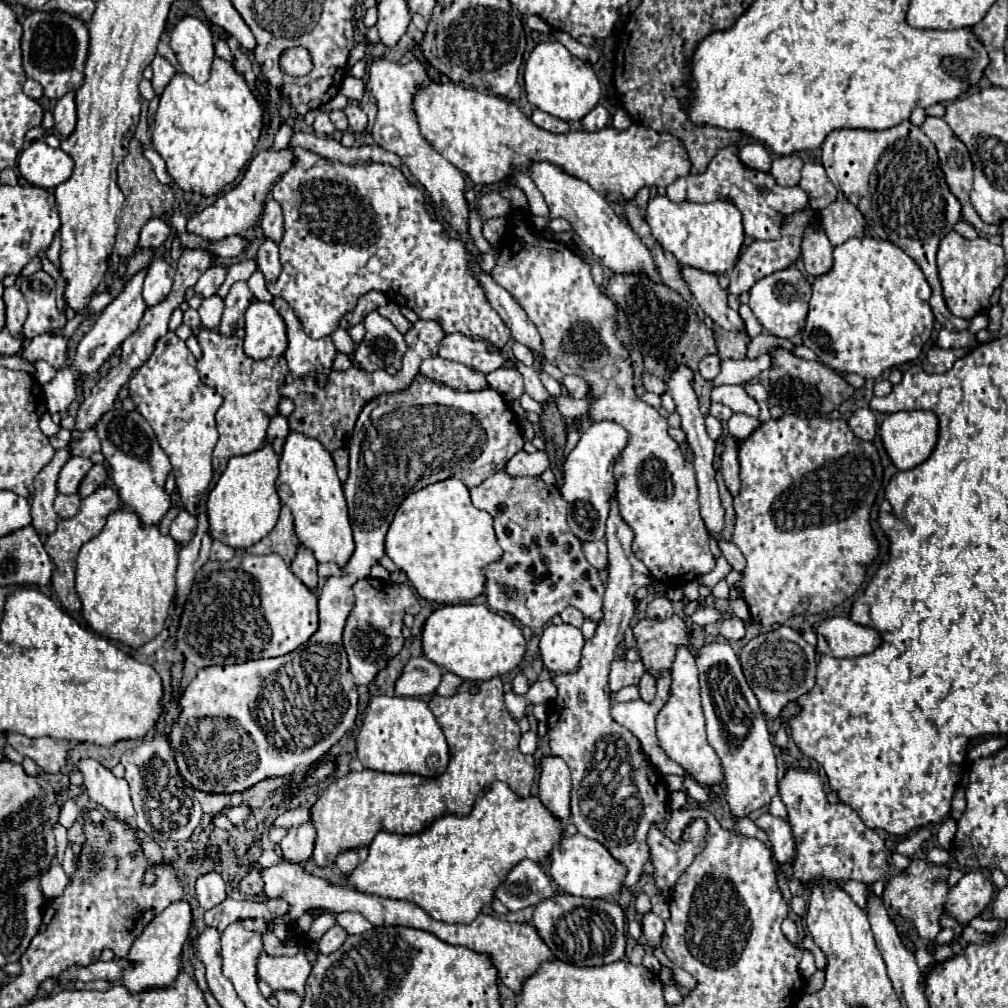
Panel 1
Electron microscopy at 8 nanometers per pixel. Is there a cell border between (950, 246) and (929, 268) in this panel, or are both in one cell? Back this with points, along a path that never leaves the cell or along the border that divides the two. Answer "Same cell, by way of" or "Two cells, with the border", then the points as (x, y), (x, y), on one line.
Two cells, with the border (954, 229), (942, 238), (938, 246), (938, 274), (943, 288), (943, 297), (950, 312), (958, 318), (969, 321)

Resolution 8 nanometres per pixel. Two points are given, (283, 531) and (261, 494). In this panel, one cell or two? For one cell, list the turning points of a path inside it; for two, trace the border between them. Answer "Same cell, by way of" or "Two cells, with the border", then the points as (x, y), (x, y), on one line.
Two cells, with the border (246, 551), (250, 546), (260, 542), (262, 538), (265, 538), (274, 529), (274, 526), (278, 523), (281, 505)

